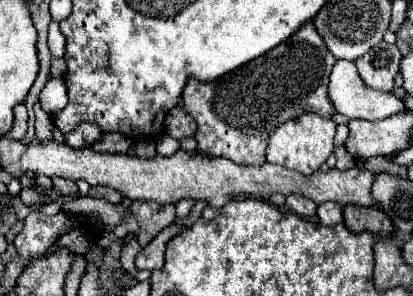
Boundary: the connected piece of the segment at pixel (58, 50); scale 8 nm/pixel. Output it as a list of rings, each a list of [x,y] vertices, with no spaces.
[[[51,21],[49,23],[49,49],[53,57],[63,57],[65,55],[65,35],[59,29],[59,23]]]

